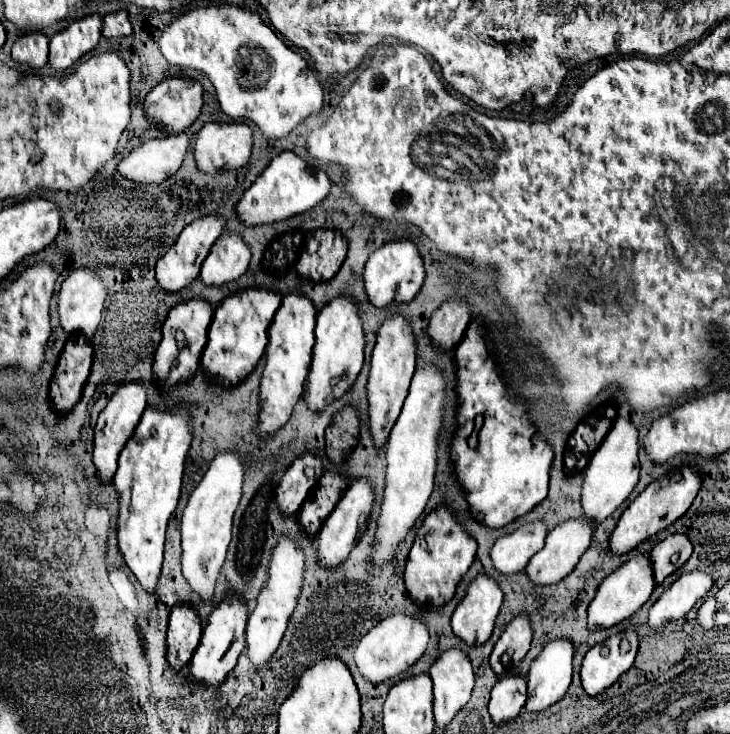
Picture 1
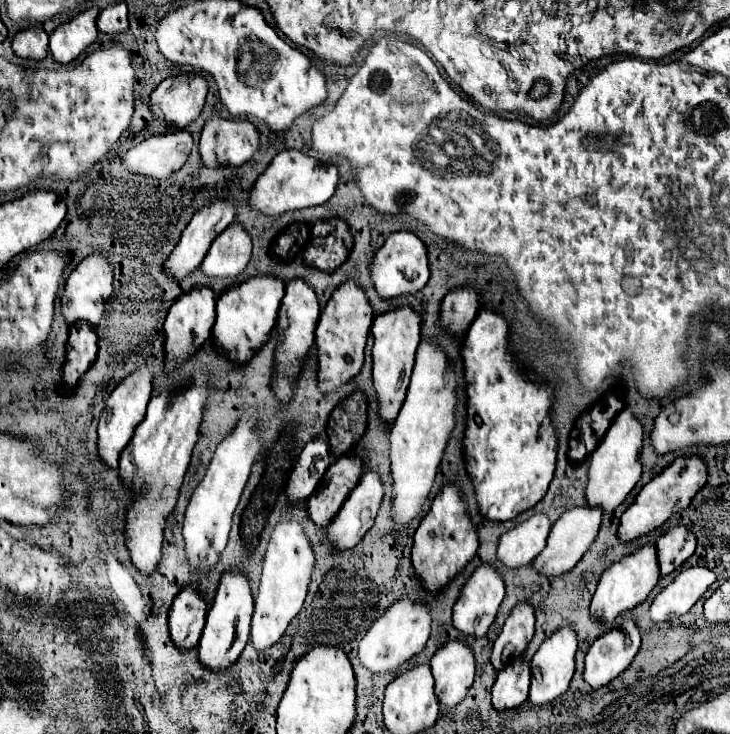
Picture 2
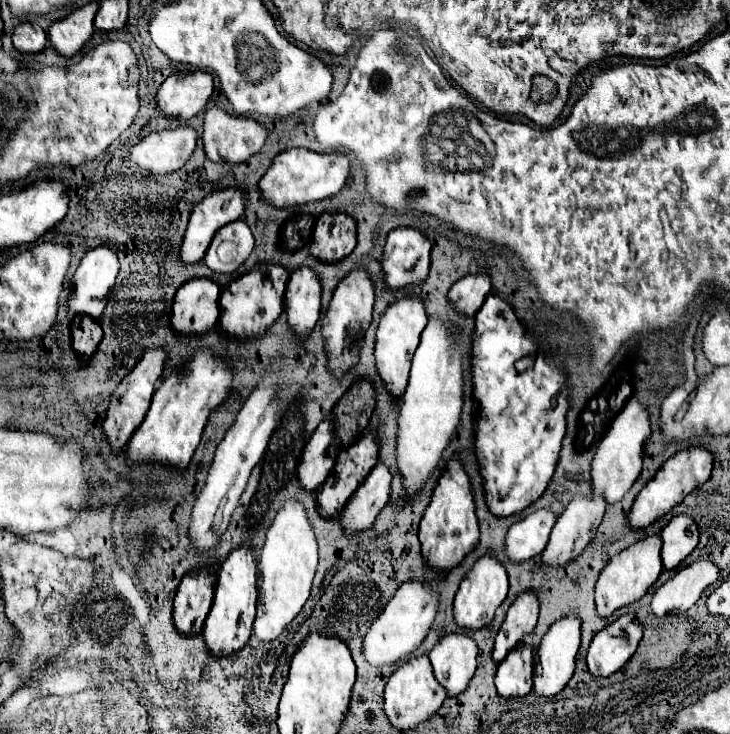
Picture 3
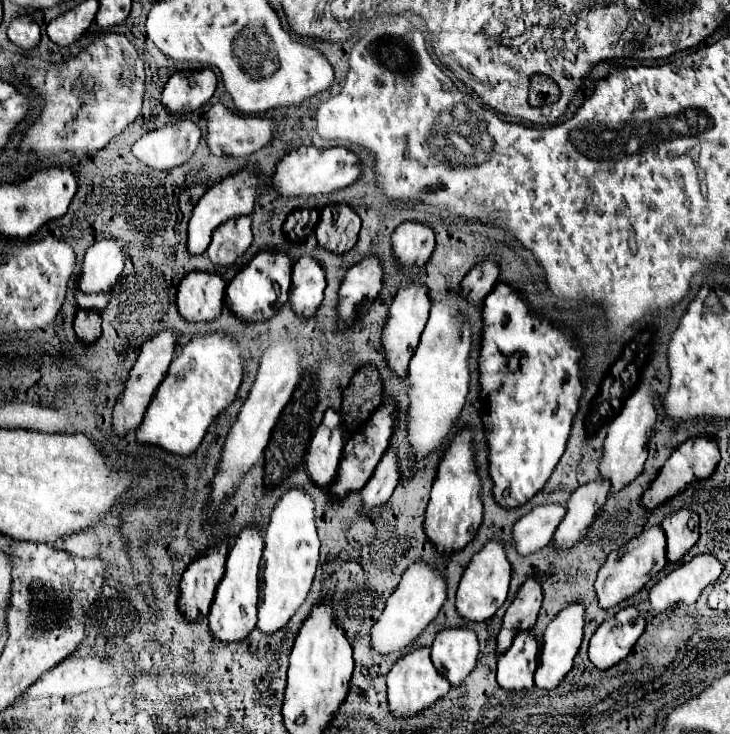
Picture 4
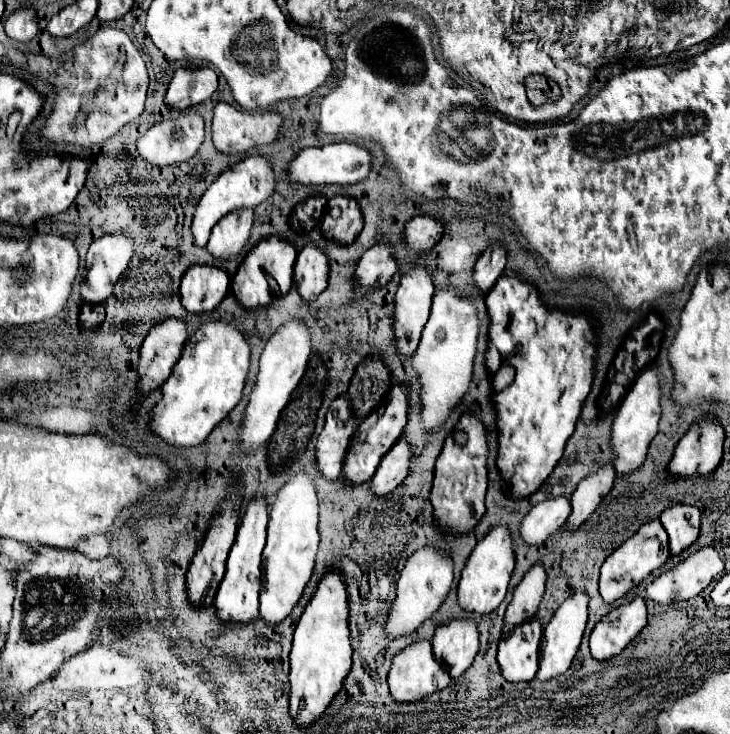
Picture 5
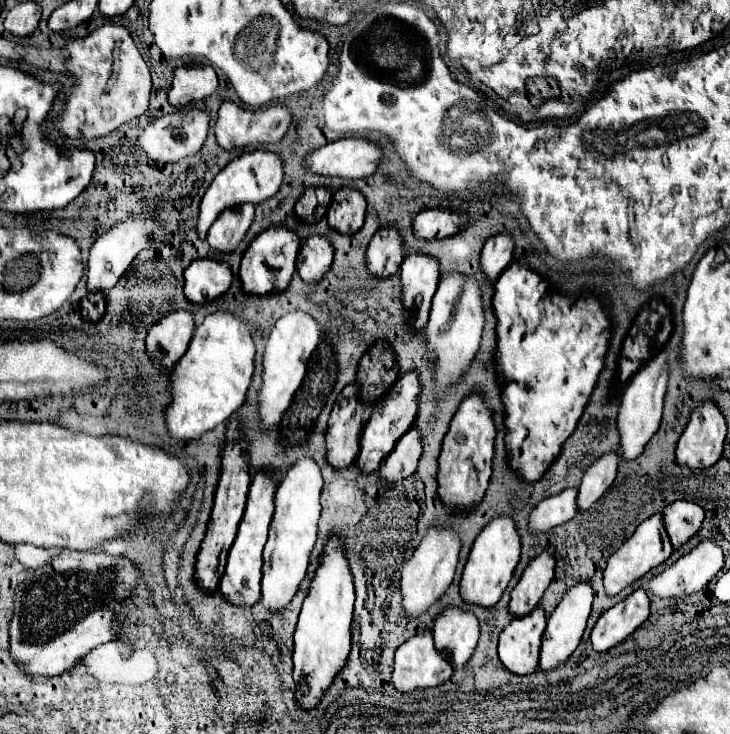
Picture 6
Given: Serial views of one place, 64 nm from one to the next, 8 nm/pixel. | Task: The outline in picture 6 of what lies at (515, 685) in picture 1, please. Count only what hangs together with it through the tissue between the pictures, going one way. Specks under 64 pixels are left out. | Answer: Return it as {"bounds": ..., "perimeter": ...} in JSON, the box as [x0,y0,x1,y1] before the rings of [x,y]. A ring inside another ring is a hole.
{"bounds":[500,606,546,674],"perimeter":[[[536,606],[528,616],[516,616],[500,632],[500,662],[514,674],[530,674],[538,666],[540,642],[546,628],[546,614]]]}

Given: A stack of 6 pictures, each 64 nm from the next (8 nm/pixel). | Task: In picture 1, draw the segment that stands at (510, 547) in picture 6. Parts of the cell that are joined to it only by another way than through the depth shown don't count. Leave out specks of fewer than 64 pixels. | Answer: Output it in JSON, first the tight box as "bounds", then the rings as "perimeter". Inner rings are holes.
{"bounds":[452,574,502,644],"perimeter":[[[478,574],[464,600],[456,606],[452,614],[452,630],[466,644],[482,644],[490,638],[496,616],[502,604],[502,590],[494,578],[488,574]]]}

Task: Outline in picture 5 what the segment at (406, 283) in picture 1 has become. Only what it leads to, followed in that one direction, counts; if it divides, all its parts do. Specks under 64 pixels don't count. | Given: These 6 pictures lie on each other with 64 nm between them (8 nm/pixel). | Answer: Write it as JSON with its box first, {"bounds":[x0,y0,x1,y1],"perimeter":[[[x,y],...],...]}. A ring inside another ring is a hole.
{"bounds":[404,214,444,254],"perimeter":[[[420,214],[406,224],[404,236],[414,254],[428,252],[444,234],[444,224],[428,214]]]}

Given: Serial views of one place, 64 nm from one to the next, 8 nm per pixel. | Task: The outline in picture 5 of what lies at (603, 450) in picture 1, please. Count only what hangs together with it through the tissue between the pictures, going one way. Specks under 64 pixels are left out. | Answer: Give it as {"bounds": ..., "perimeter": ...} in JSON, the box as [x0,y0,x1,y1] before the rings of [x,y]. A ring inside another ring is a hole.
{"bounds":[612,366,660,476],"perimeter":[[[650,366],[648,370],[642,370],[634,382],[634,386],[626,392],[618,414],[614,418],[614,426],[612,426],[612,448],[614,448],[614,468],[618,472],[618,476],[628,474],[632,470],[636,470],[644,458],[646,458],[646,450],[648,444],[652,442],[652,438],[658,432],[658,422],[660,422],[660,380],[658,380],[658,368]]]}

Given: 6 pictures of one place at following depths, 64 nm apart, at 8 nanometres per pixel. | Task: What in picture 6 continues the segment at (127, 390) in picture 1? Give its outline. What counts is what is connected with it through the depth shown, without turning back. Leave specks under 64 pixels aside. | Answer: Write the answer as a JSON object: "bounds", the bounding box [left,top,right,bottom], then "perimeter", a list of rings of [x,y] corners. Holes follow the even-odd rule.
{"bounds":[146,310,194,370],"perimeter":[[[190,310],[170,312],[148,330],[146,346],[150,358],[164,364],[166,370],[172,370],[172,366],[188,350],[192,334],[194,334],[194,312]]]}

